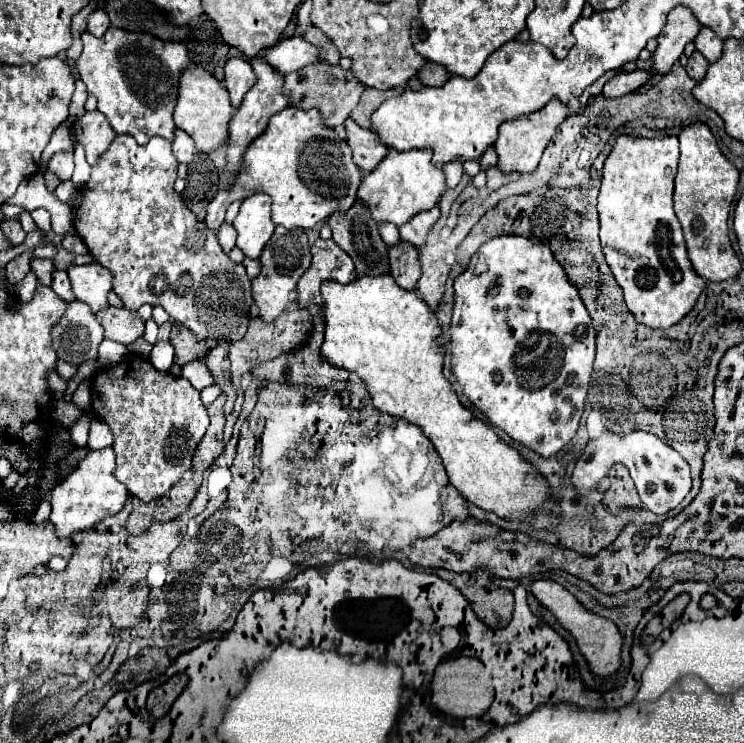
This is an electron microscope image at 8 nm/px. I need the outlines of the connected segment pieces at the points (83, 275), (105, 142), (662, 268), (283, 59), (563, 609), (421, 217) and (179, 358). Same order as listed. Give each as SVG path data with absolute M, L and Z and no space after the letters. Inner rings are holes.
M100 264L70 266L68 278L72 282L72 292L78 300L86 302L94 312L108 306L108 292L112 290L112 274Z
M98 110L86 112L82 118L78 118L72 126L72 132L74 132L76 142L84 146L88 164L96 164L98 158L102 156L102 152L110 146L110 142L116 136L116 132L110 128L106 116L102 116L102 112L98 112Z
M620 136L604 162L604 176L602 188L598 196L598 214L600 214L600 242L606 262L624 290L624 300L628 310L634 318L648 326L648 328L670 328L680 322L696 304L698 296L702 294L706 280L696 274L692 262L686 252L684 236L680 222L672 208L672 190L674 190L674 176L678 166L680 150L678 138L666 136L662 140L634 140L628 136Z
M292 36L274 48L266 52L266 62L270 62L278 72L290 74L298 72L298 68L304 68L306 64L316 64L320 62L320 48L304 42L300 36Z
M536 580L530 588L530 592L538 598L538 602L542 602L556 618L558 622L576 638L582 654L586 656L590 670L598 676L608 676L612 672L618 670L620 666L620 648L622 648L622 636L616 628L616 624L608 618L596 616L592 610L584 608L562 584L552 582L552 580Z
M434 206L430 212L420 212L418 216L412 216L410 222L402 224L400 238L406 240L406 242L410 242L410 244L414 244L416 248L420 248L424 244L424 240L426 240L428 230L438 220L438 216L440 216L438 206Z
M178 324L172 326L170 344L174 346L174 362L178 366L188 364L188 362L198 360L198 358L204 358L210 350L208 340L198 340L188 328L182 328Z

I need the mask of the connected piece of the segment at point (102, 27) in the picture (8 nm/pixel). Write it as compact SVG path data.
M96 10L88 16L88 30L94 34L94 36L102 36L110 26L110 18L106 14L106 10Z

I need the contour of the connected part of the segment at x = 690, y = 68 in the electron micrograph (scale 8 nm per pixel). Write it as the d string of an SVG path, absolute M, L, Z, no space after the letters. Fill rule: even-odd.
M696 50L696 52L690 56L688 64L686 64L686 72L688 72L696 82L702 82L704 76L706 76L708 66L710 66L710 62Z

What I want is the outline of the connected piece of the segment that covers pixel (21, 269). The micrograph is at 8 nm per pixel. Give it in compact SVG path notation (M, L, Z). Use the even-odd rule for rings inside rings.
M26 252L22 256L16 256L12 262L6 264L6 280L10 284L18 284L22 282L22 278L30 272L30 260L32 260L32 252Z

